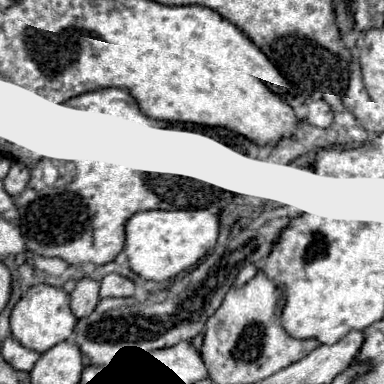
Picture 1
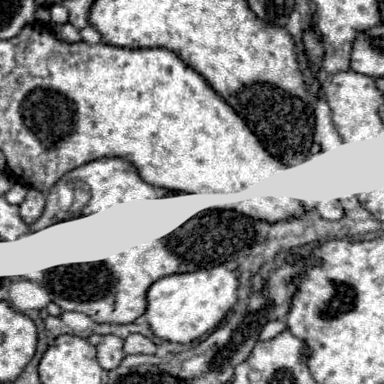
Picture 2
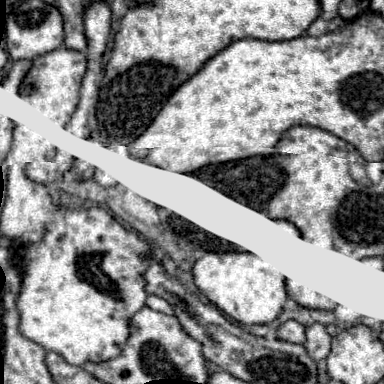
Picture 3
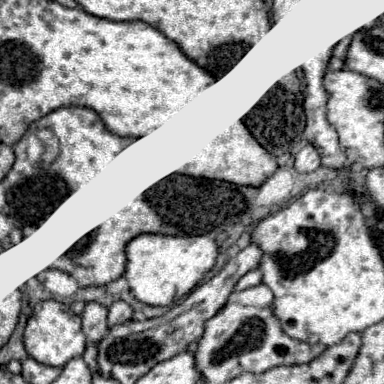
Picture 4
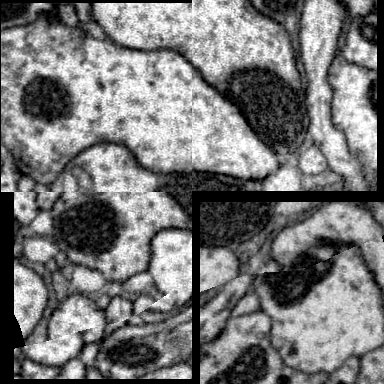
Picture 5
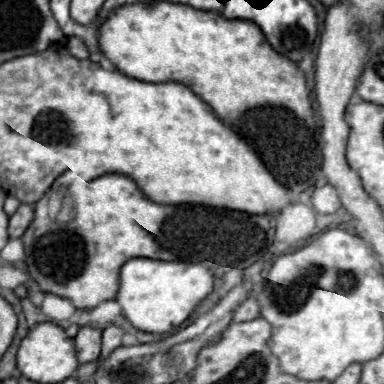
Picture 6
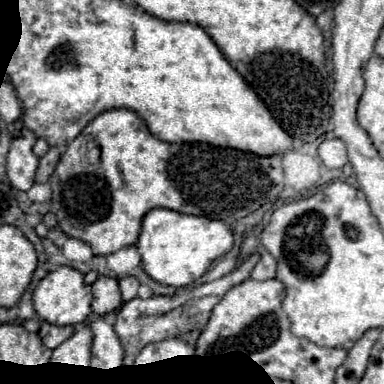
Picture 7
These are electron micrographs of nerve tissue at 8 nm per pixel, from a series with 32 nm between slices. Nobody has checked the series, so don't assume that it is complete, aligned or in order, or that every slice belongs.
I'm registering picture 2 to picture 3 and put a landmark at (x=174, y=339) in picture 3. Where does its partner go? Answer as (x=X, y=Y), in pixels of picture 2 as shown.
(x=257, y=365)

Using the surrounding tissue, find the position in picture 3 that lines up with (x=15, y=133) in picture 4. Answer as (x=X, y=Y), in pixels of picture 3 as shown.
(x=368, y=154)

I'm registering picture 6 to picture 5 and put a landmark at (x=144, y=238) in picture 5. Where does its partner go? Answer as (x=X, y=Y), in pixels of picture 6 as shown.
(x=115, y=266)

